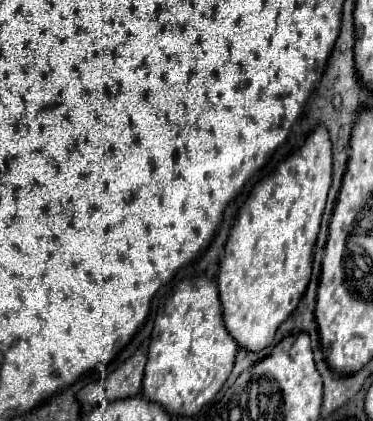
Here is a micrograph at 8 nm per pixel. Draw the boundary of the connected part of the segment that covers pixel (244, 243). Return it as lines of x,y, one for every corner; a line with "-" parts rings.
315,128
299,152
259,182
239,210
219,264
217,288
223,324
237,346
247,352
267,348
277,328
297,308
309,278
313,248
331,186
331,140
327,130

